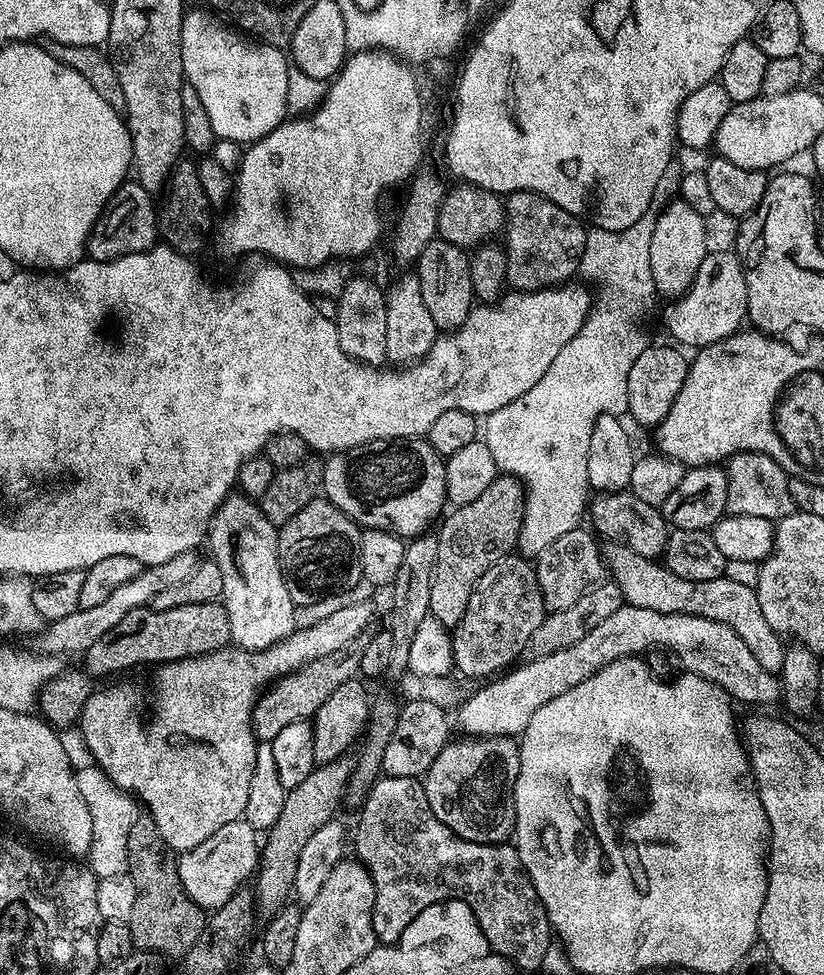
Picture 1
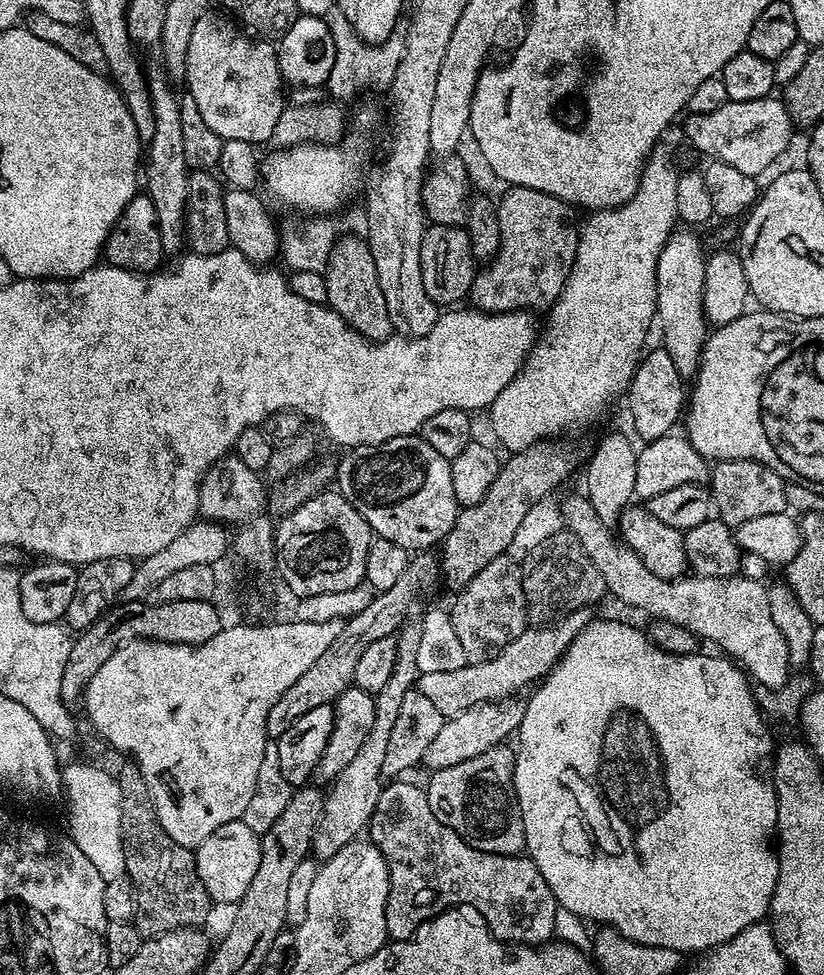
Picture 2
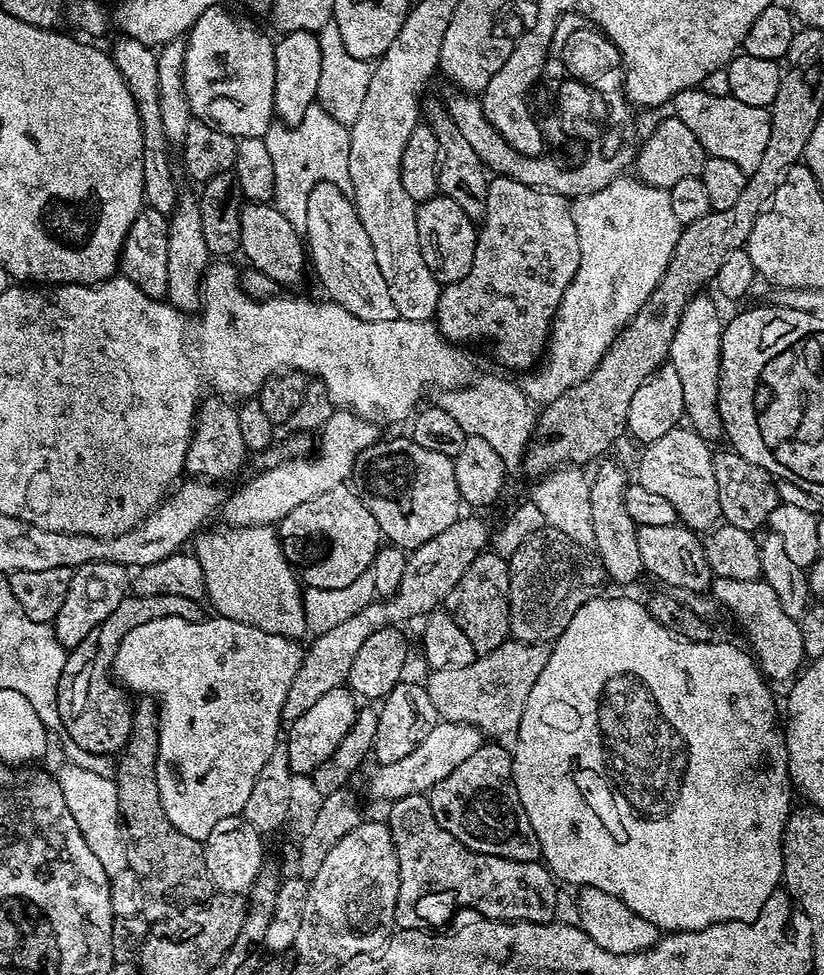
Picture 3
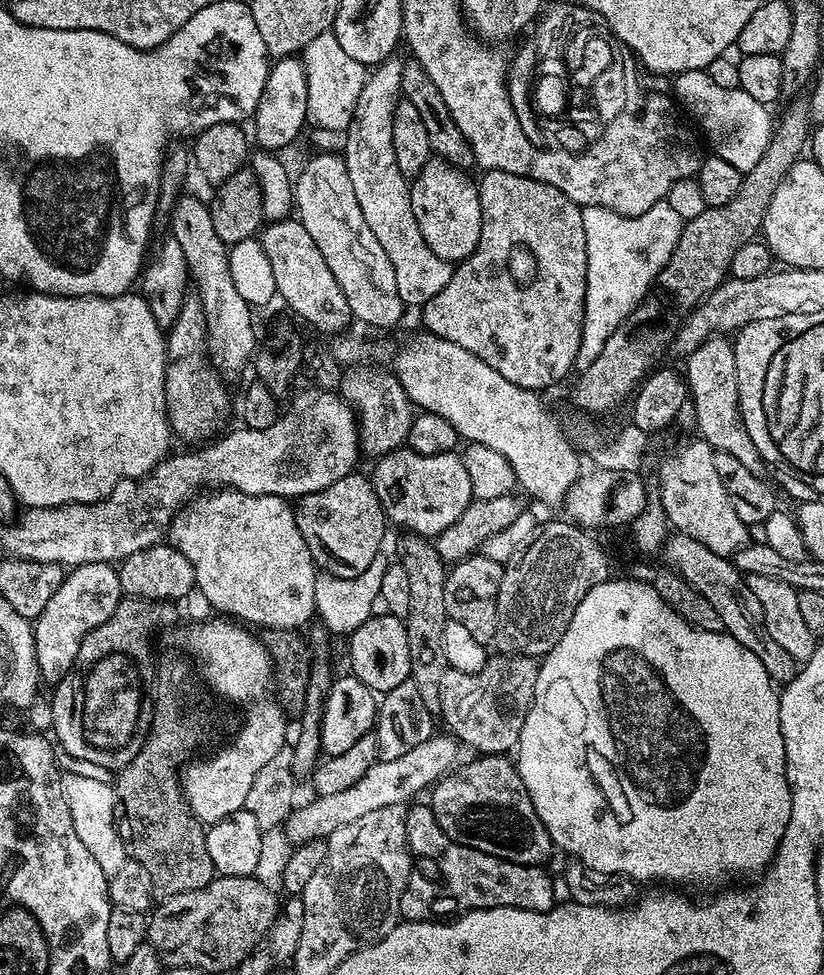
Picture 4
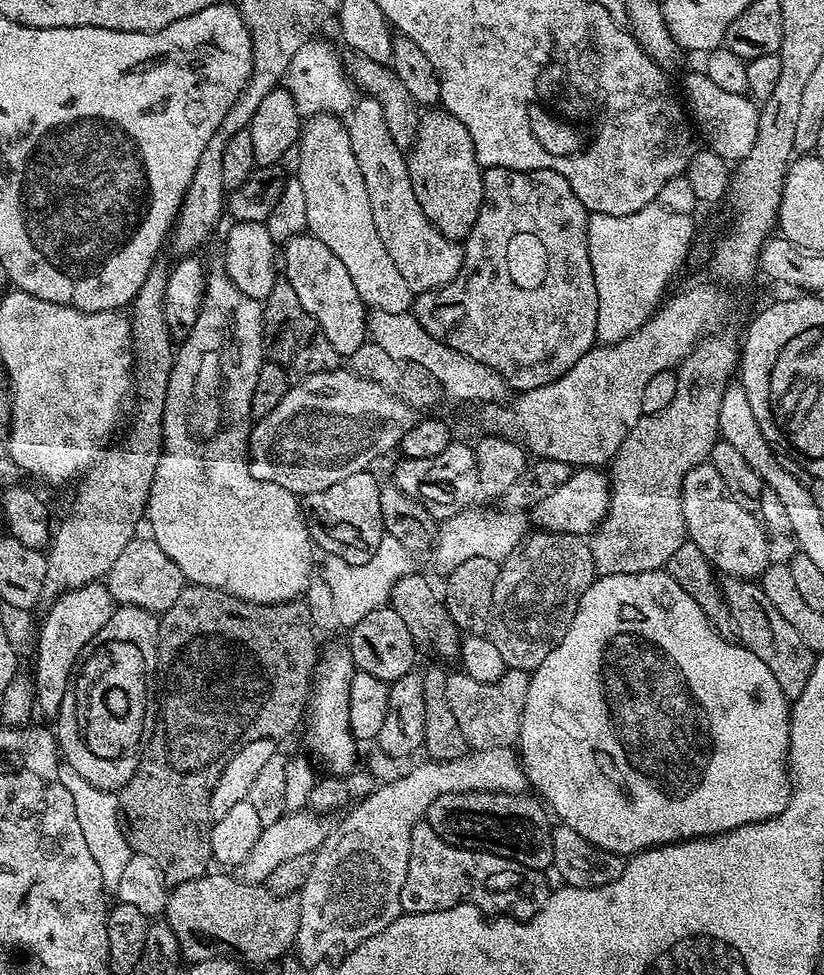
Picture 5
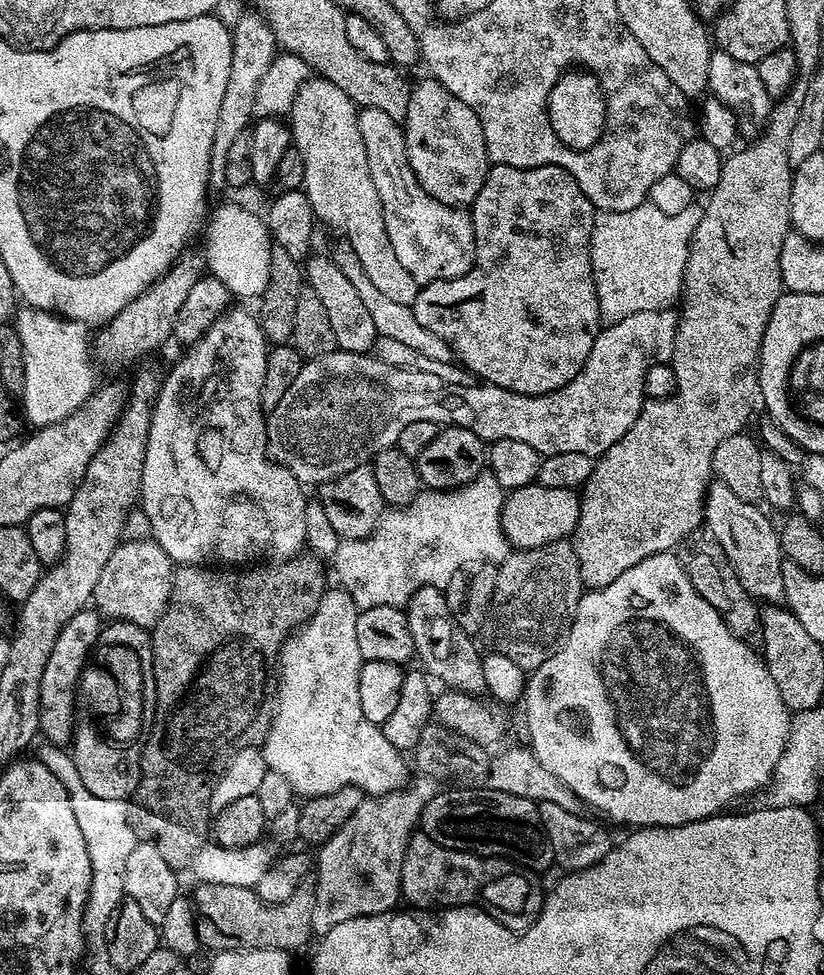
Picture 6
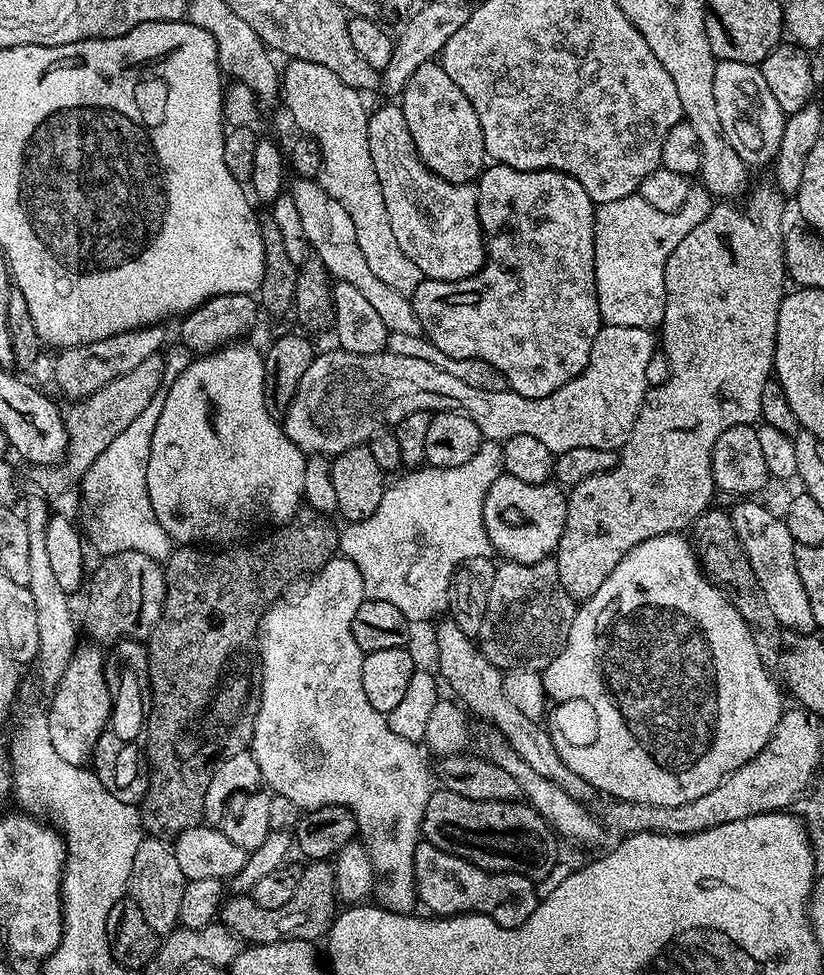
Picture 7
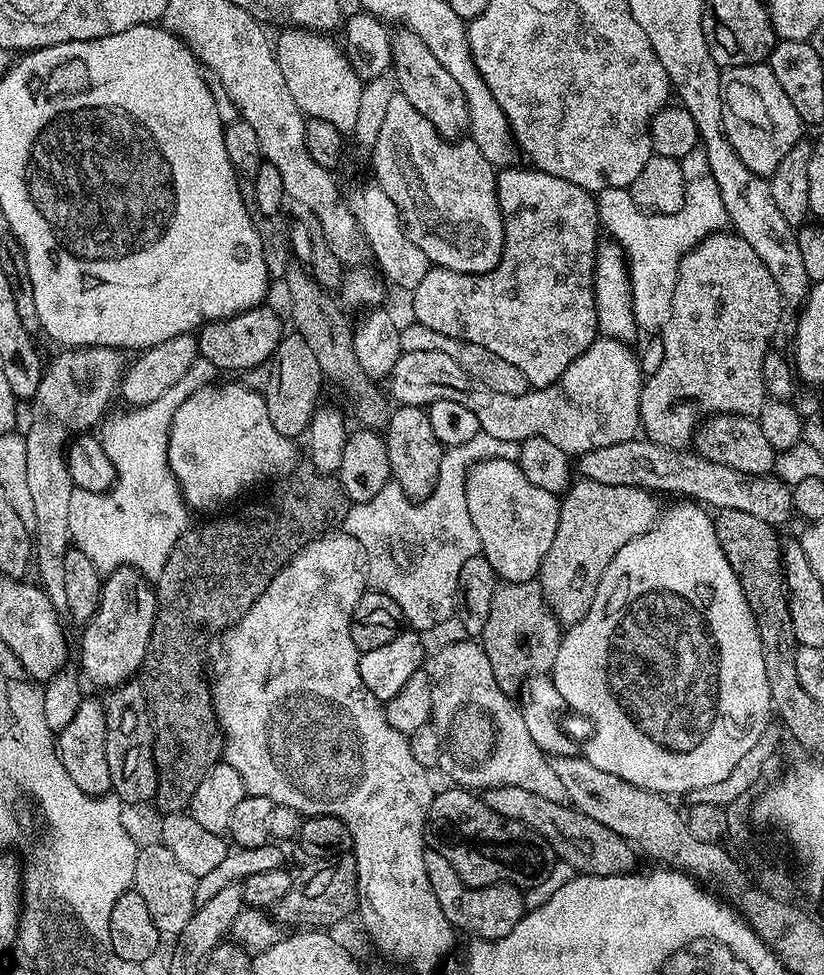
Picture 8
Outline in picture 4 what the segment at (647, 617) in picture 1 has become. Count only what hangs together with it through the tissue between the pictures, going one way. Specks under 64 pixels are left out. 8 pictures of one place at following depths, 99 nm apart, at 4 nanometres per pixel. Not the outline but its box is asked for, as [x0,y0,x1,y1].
[282,734,458,845]

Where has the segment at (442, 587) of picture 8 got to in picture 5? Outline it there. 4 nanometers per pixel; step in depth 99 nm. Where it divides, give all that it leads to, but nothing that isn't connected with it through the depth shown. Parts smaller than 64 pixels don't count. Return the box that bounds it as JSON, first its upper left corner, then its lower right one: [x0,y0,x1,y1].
[322,506,526,630]

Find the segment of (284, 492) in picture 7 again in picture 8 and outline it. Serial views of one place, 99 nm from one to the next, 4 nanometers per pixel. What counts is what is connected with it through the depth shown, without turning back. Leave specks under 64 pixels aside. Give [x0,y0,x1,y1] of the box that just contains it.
[168,384,297,514]

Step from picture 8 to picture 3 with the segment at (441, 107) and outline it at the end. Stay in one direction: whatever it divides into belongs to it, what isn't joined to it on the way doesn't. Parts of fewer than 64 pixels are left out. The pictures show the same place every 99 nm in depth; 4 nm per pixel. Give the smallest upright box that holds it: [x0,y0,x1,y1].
[416,194,477,285]

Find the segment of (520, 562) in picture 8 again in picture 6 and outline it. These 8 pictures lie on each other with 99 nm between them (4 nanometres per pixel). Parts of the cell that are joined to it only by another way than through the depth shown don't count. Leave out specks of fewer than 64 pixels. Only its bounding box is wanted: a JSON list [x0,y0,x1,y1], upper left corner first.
[502,484,580,548]

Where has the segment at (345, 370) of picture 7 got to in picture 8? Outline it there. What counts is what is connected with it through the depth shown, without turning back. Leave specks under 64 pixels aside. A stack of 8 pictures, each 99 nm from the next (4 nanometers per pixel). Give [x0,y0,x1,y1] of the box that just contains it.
[390,338,642,458]

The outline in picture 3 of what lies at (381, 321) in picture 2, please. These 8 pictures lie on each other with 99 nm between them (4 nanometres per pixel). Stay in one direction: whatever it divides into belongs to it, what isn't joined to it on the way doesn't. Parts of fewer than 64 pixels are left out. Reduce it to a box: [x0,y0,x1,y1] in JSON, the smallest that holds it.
[306,181,397,322]

